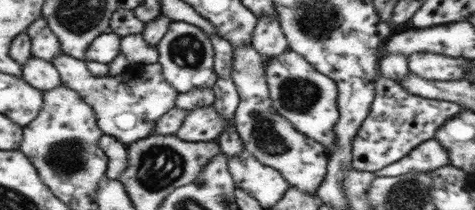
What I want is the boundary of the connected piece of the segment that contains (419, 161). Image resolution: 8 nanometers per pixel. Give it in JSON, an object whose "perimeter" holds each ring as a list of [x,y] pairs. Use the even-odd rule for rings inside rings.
{"perimeter":[[[428,139],[411,150],[400,160],[374,171],[376,176],[400,176],[412,170],[416,172],[429,172],[448,165],[449,158],[446,150],[434,139]]]}

